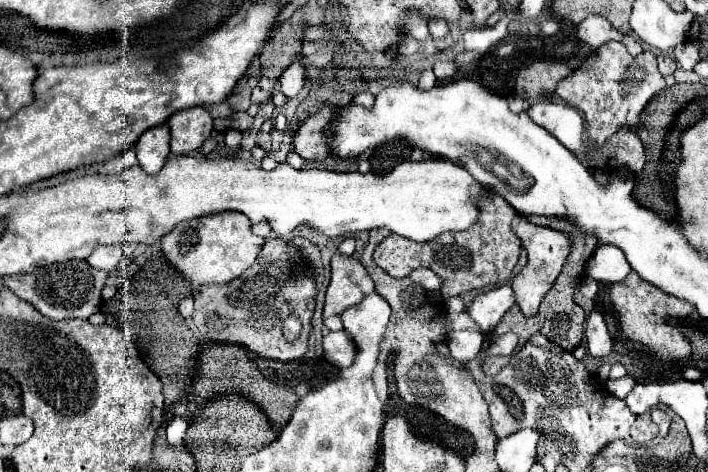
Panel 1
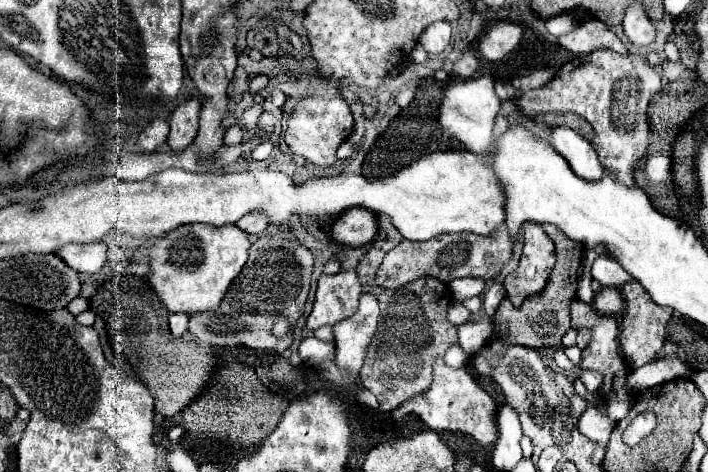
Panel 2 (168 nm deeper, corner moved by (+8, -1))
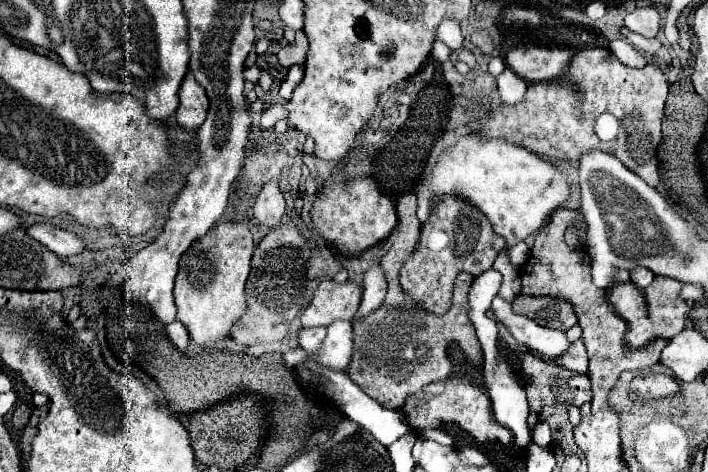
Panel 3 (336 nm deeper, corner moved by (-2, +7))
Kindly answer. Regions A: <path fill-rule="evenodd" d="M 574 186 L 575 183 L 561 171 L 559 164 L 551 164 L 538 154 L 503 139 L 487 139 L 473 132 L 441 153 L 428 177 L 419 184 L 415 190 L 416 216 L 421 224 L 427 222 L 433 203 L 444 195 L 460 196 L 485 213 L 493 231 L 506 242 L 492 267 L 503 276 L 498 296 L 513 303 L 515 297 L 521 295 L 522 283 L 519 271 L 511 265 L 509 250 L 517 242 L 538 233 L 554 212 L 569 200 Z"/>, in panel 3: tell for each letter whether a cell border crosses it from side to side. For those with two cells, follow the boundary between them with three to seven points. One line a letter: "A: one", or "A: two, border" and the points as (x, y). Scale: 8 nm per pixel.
A: one

